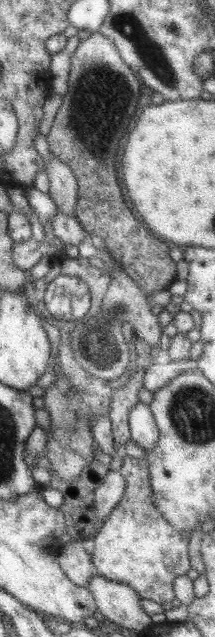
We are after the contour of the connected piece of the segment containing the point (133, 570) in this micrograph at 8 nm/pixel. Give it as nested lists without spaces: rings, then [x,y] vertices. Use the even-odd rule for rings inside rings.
[[[124,455],[119,471],[124,478],[125,489],[93,535],[90,558],[98,575],[127,584],[138,598],[150,599],[162,605],[175,597],[174,578],[186,575],[190,570],[188,563],[190,530],[176,530],[167,524],[166,519],[163,519],[156,510],[151,499],[150,479],[145,459]]]

